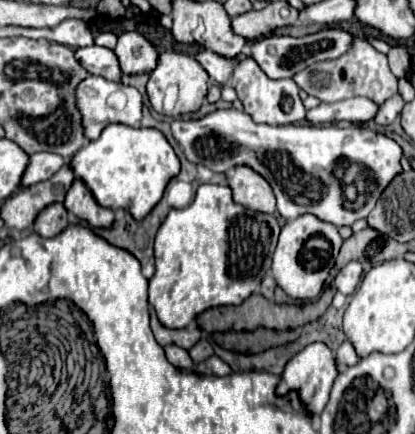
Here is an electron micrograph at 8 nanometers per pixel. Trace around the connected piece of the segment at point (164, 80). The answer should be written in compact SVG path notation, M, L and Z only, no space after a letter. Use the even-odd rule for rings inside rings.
M161 52L159 58L157 58L157 66L155 70L149 74L149 82L147 82L147 96L151 100L151 106L159 112L159 114L169 114L169 116L181 116L181 114L189 114L189 112L195 112L205 94L207 94L207 72L201 68L201 64L197 64L197 60L193 56L187 56L187 54L177 54L177 52ZM169 84L177 84L179 88L179 94L177 94L177 102L175 102L175 108L171 112L165 112L163 110L163 96L165 96L165 90L169 88Z

